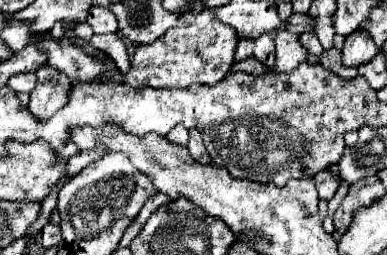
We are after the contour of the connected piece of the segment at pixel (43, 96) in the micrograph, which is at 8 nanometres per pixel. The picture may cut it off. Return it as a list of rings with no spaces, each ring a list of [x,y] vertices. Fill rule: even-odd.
[[[43,64],[37,72],[37,84],[31,90],[29,110],[35,116],[41,116],[41,120],[47,120],[65,106],[69,88],[69,78],[63,72],[57,72],[53,66]]]

